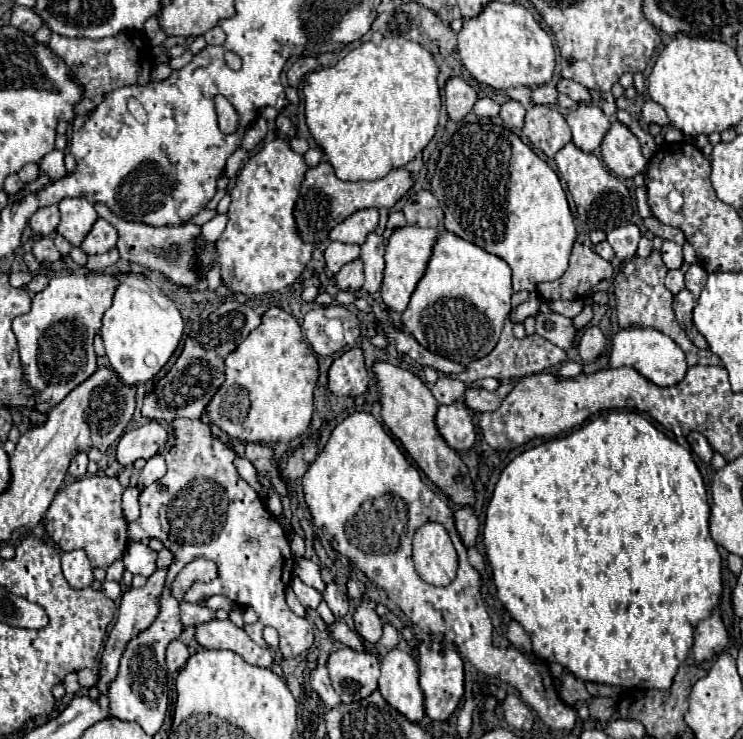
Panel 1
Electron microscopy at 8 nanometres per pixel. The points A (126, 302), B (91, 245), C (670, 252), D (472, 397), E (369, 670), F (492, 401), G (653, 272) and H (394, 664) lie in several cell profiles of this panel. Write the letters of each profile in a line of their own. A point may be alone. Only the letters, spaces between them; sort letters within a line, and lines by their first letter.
A
B
C
D F
E
G
H

